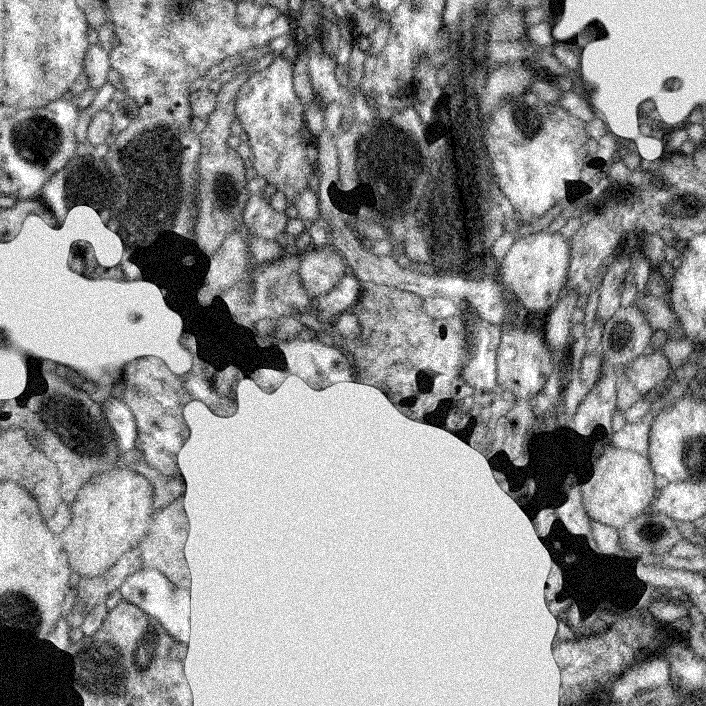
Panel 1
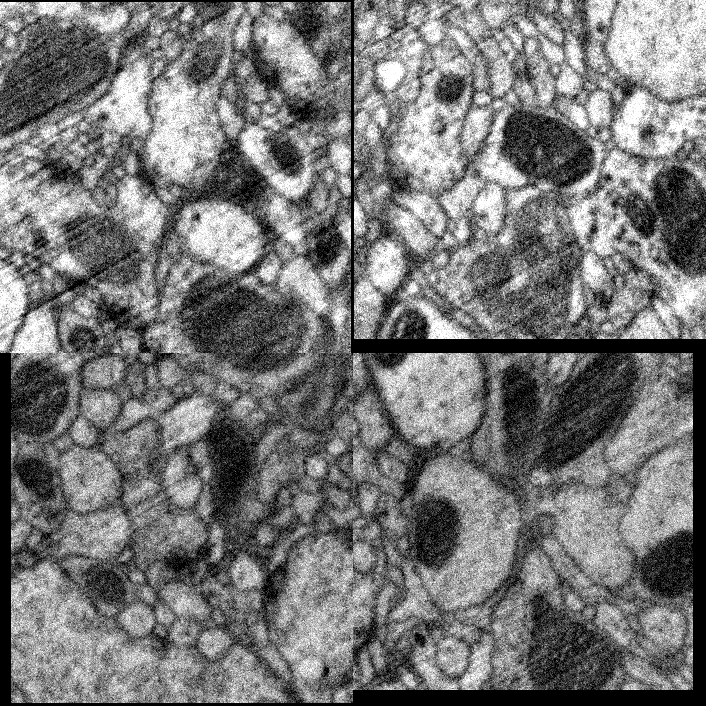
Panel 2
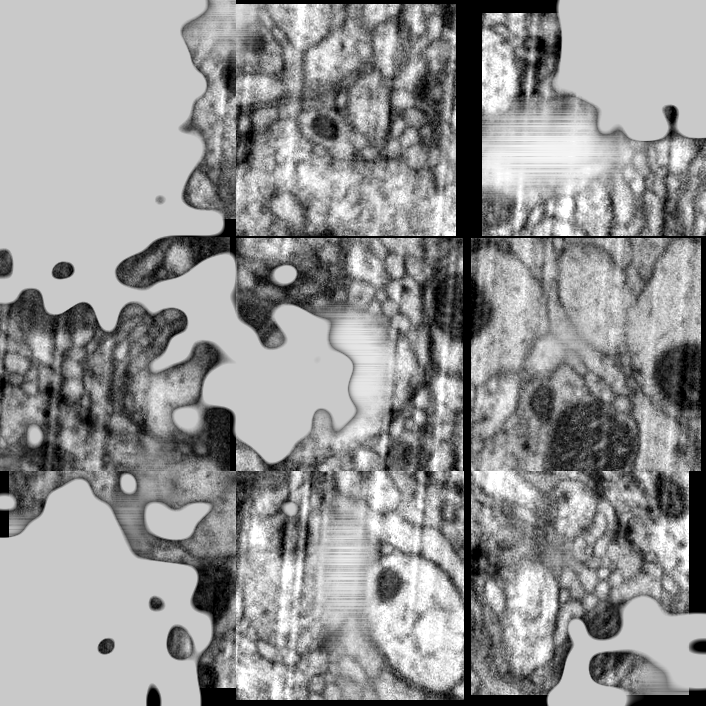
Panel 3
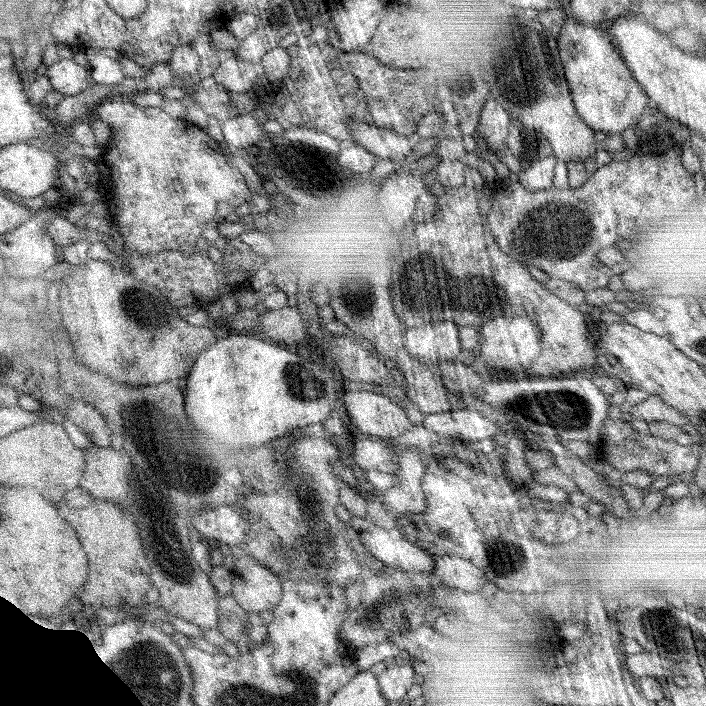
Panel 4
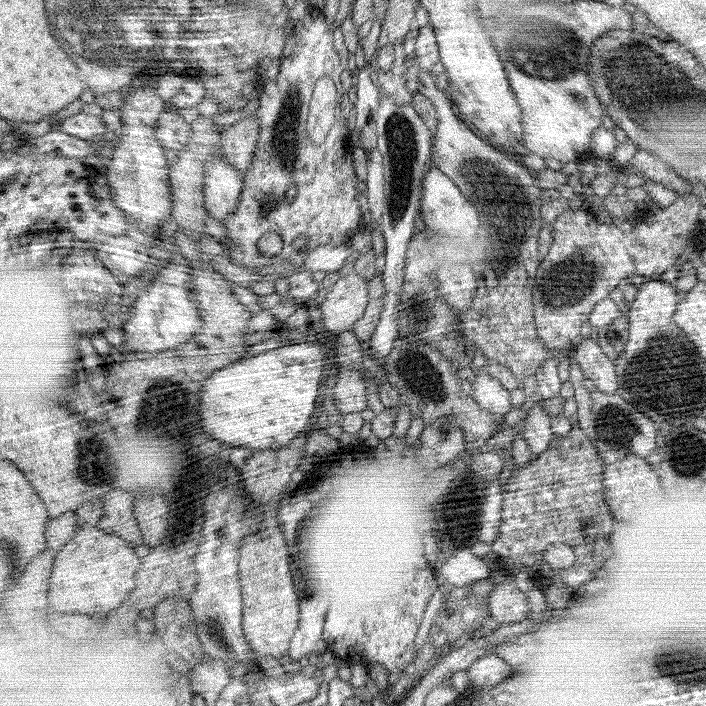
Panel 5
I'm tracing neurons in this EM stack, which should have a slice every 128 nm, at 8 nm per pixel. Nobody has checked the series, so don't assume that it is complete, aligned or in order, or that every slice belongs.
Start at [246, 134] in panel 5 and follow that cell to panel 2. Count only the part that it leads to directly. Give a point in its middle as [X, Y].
[477, 123]

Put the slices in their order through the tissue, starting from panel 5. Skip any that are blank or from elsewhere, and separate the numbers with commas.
5, 4, 2, 3, 1

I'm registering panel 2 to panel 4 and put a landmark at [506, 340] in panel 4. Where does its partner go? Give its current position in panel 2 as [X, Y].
[245, 240]

